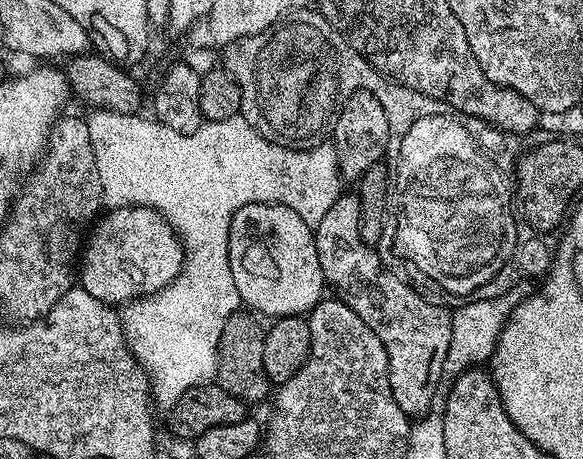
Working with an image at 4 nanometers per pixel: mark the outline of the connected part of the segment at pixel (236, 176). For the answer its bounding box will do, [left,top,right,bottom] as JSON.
[85,110,340,409]

